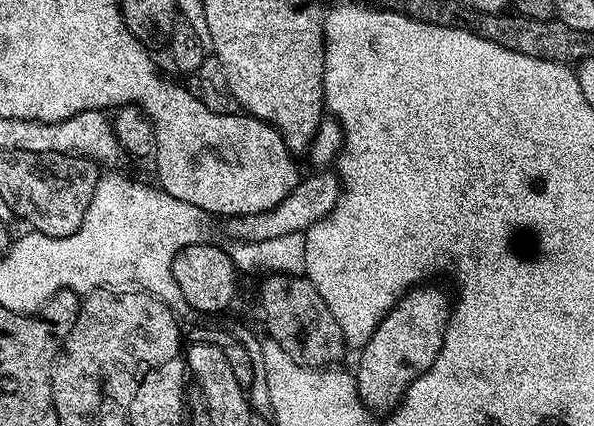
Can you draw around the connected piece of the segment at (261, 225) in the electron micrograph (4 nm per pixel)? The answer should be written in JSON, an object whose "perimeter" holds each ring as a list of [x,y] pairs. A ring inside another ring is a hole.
{"perimeter":[[[313,172],[310,178],[302,177],[297,187],[275,208],[258,214],[242,214],[239,218],[228,219],[224,224],[230,239],[242,239],[246,242],[272,240],[287,233],[299,233],[310,230],[315,223],[323,220],[337,207],[343,189],[340,178],[333,172]]]}

